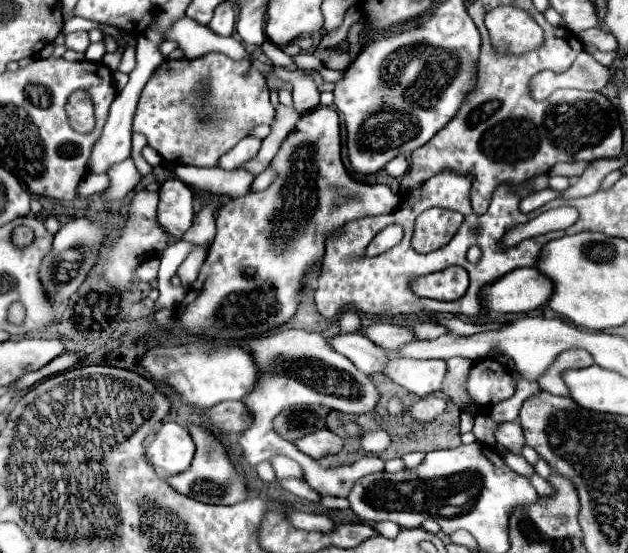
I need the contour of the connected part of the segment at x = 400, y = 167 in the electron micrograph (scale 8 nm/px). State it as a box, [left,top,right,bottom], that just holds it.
[385,156,407,176]

